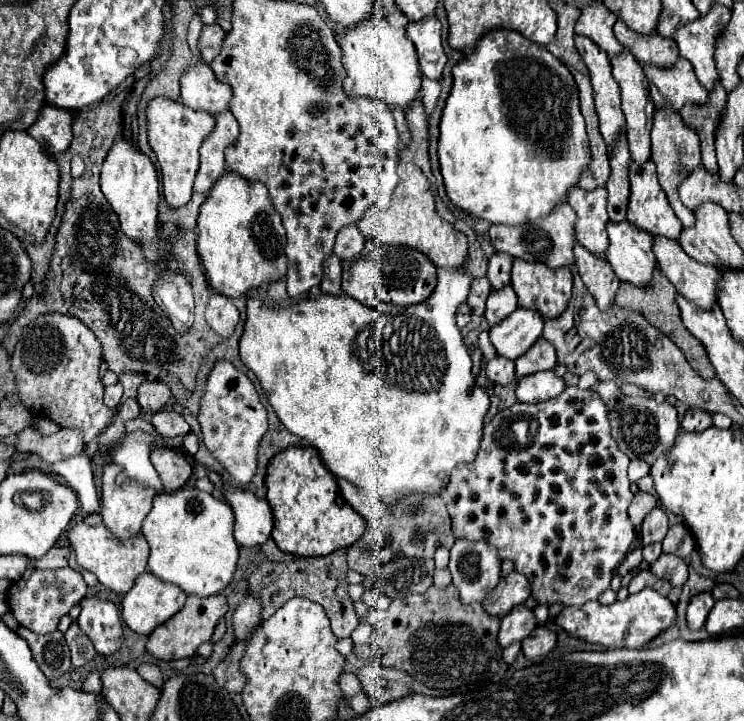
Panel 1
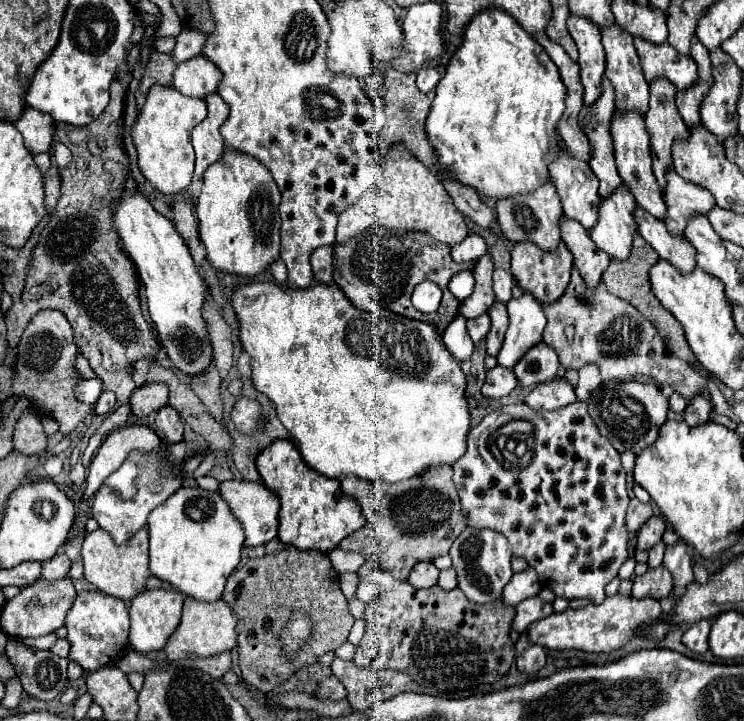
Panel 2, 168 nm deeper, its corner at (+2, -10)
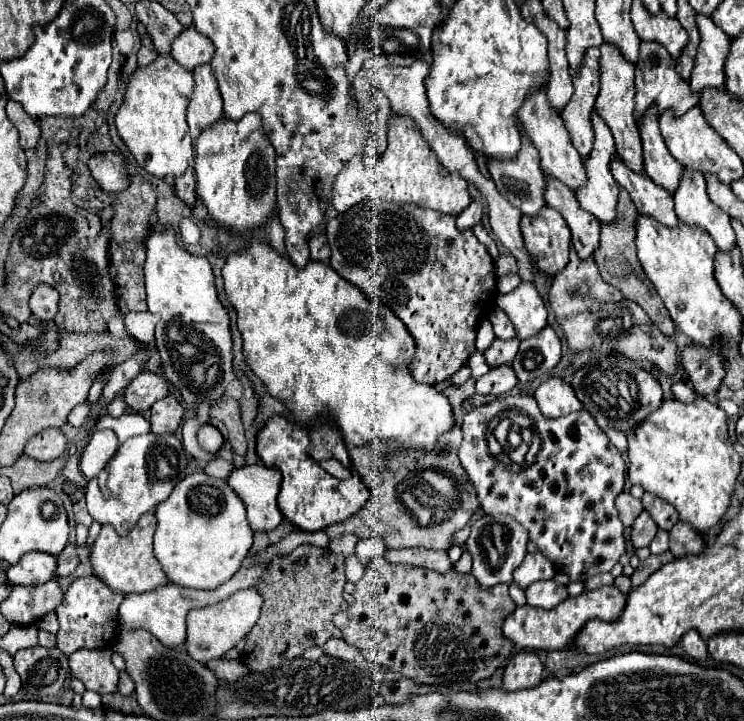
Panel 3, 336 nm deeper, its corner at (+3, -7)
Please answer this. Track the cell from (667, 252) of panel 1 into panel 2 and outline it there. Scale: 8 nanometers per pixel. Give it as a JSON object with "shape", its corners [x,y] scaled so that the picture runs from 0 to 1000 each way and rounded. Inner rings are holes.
{"shape":[[[853,286],[851,300],[856,300],[856,319],[859,325],[886,350],[891,361],[899,361],[918,377],[929,377],[934,369],[934,350],[931,341],[921,327],[905,327],[897,322],[894,308],[872,300],[872,294],[862,294]]]}

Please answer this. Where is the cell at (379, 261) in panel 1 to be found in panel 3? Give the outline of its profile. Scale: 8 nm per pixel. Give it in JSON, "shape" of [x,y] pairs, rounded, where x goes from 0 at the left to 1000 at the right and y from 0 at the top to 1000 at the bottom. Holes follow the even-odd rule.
{"shape":[[[495,276],[465,295],[441,304],[438,329],[446,345],[444,370],[457,384],[487,401],[492,412],[503,415],[508,406],[508,420],[522,423],[546,448],[562,479],[554,501],[554,520],[559,528],[586,534],[599,523],[608,523],[629,501],[629,495],[640,487],[637,454],[645,437],[664,426],[667,376],[656,348],[637,323],[616,323],[613,301],[581,295],[581,290],[559,290],[556,284],[522,284],[511,276]],[[591,334],[613,334],[613,345],[599,345],[602,340],[591,340]]]}

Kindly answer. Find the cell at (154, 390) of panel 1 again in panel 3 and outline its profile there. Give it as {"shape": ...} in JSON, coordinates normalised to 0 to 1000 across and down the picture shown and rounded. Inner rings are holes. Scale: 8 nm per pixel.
{"shape":[[[204,515],[185,517],[167,540],[167,553],[169,553],[172,564],[185,573],[199,570],[210,556],[220,553],[223,548],[226,548],[223,526]]]}

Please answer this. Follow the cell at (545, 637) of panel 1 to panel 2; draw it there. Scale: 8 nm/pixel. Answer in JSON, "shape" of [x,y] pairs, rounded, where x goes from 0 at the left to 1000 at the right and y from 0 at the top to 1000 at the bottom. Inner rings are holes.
{"shape":[[[711,896],[700,910],[695,910],[695,926],[698,932],[706,932],[706,935],[716,935],[716,932],[724,932],[730,924],[733,924],[733,902],[727,896]]]}

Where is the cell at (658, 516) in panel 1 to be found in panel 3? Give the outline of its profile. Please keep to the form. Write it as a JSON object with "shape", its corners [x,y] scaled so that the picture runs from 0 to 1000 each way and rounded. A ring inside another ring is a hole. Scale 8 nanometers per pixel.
{"shape":[[[863,709],[858,714],[858,720],[852,723],[852,728],[849,728],[849,753],[852,753],[852,759],[855,761],[871,759],[874,750],[879,748],[882,736],[884,736],[884,728],[874,717],[874,712],[871,709]]]}

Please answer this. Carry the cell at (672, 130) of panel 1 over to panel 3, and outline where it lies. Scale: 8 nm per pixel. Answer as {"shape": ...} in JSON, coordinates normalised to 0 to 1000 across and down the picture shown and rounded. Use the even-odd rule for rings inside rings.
{"shape":[[[860,62],[860,82],[855,87],[855,151],[852,151],[852,165],[860,173],[860,165],[866,162],[866,157],[874,148],[882,148],[884,162],[903,151],[909,162],[919,160],[927,148],[938,146],[935,135],[930,135],[930,123],[927,115],[919,118],[919,112],[914,112],[914,107],[909,107],[909,87],[903,85],[903,79],[898,79],[898,71],[890,62]]]}

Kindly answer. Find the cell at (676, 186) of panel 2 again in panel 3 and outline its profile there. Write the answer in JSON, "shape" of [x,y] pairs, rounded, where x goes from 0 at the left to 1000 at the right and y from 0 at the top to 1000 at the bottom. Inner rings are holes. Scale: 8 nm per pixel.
{"shape":[[[866,162],[866,179],[860,179],[863,201],[866,201],[866,223],[868,223],[868,240],[882,251],[882,257],[892,259],[901,270],[909,268],[919,232],[898,212],[898,204],[892,198],[892,190],[884,179],[882,162]]]}

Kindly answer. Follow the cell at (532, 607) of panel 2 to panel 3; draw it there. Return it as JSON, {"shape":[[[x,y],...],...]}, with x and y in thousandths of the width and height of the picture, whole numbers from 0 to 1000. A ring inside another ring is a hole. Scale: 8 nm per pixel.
{"shape":[[[742,803],[739,806],[726,806],[715,809],[707,817],[707,834],[712,842],[726,842],[726,845],[742,845],[750,836],[755,836],[763,828],[758,811],[747,811]]]}

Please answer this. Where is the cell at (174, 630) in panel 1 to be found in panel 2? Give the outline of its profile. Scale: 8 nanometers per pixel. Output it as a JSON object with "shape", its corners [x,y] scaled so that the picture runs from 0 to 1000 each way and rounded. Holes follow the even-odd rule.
{"shape":[[[249,829],[246,860],[238,877],[227,885],[222,896],[222,907],[230,918],[235,918],[249,913],[281,913],[281,910],[292,910],[297,904],[313,902],[319,896],[319,868],[321,868],[321,860],[313,843],[300,832],[267,835],[259,829]]]}

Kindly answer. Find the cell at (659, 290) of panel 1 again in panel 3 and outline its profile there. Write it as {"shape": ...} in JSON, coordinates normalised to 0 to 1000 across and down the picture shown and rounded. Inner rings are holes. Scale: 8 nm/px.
{"shape":[[[833,262],[833,284],[828,287],[828,295],[831,295],[831,304],[828,304],[828,312],[809,312],[809,326],[806,326],[806,345],[801,345],[798,351],[798,362],[804,365],[804,373],[812,384],[812,390],[823,398],[828,398],[839,412],[844,412],[847,417],[858,420],[868,434],[871,440],[882,448],[882,454],[903,467],[906,465],[906,448],[892,426],[892,420],[887,417],[882,401],[876,401],[874,390],[866,384],[866,376],[860,370],[860,362],[855,356],[855,340],[852,340],[852,331],[855,331],[855,309],[858,309],[858,298],[855,298],[855,287],[849,284],[847,273],[839,268],[839,262]]]}

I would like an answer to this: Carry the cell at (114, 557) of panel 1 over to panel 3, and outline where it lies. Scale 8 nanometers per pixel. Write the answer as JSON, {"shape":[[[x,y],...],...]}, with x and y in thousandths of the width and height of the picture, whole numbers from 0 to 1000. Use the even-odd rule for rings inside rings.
{"shape":[[[196,712],[169,745],[156,742],[151,728],[137,728],[137,736],[134,736],[132,748],[126,750],[126,756],[121,759],[121,770],[118,770],[124,798],[132,800],[151,820],[164,822],[164,825],[204,820],[204,817],[220,811],[223,798],[220,798],[215,781],[210,778],[210,773],[204,767],[207,731],[210,731],[207,712]]]}

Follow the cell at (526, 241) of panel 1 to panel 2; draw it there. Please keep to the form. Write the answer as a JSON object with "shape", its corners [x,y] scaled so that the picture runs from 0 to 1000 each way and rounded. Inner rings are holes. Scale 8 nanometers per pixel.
{"shape":[[[741,252],[727,255],[727,261],[722,261],[714,269],[684,272],[684,277],[668,277],[665,291],[668,291],[668,302],[671,302],[671,313],[676,319],[676,327],[681,333],[690,333],[690,336],[711,333],[711,336],[724,338],[730,347],[743,347],[754,336],[751,302],[757,297],[757,288],[754,288],[749,264]]]}

